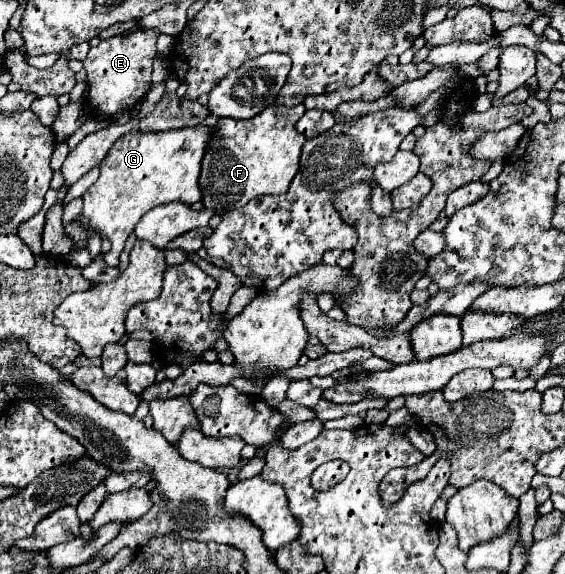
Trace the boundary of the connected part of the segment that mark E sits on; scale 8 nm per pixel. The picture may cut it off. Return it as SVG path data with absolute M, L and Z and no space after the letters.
M135 28L127 36L113 36L93 46L83 60L87 72L87 104L93 112L113 118L117 112L131 110L151 90L153 60L159 54L155 48L159 30Z

